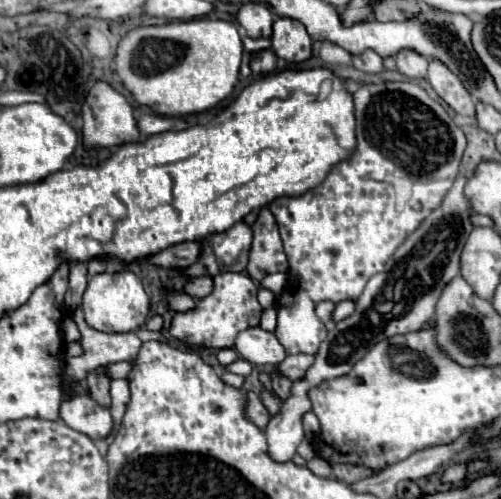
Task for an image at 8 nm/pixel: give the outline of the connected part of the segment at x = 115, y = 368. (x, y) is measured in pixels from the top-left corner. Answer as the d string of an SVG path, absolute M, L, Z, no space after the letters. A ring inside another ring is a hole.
M117 362L117 364L109 364L105 366L105 372L107 372L107 378L125 378L131 370L131 364L127 362Z

